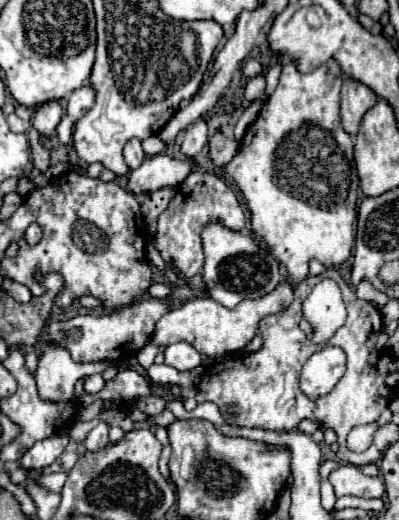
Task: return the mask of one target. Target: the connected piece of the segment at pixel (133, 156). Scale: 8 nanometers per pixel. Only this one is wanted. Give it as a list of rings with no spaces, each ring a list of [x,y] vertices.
[[[132,138],[126,148],[124,148],[124,158],[126,158],[126,164],[130,166],[130,170],[136,170],[142,162],[144,162],[144,150],[142,150],[142,142]]]

